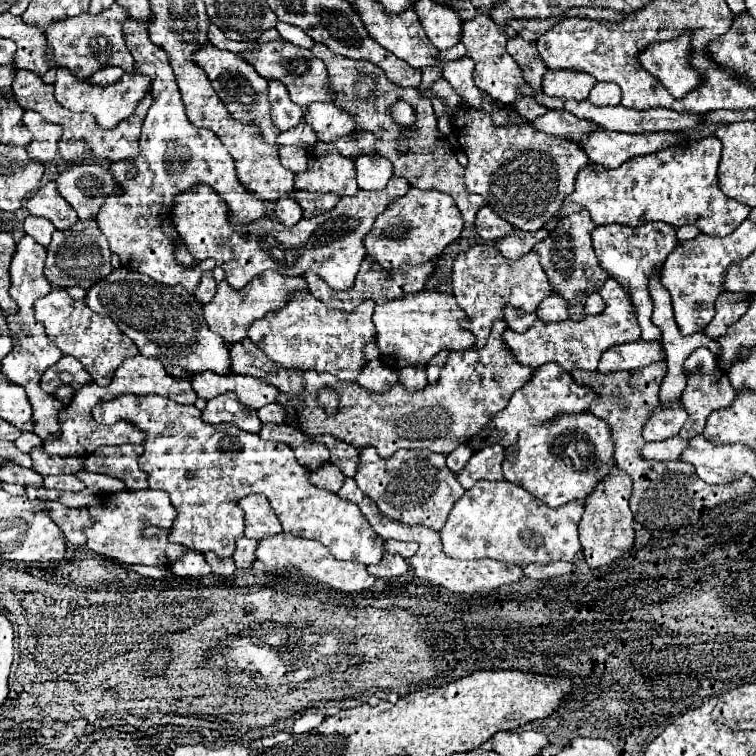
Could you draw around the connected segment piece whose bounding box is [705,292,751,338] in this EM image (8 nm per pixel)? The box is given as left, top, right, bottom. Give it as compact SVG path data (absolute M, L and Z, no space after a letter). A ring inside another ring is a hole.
M721 292L721 296L715 302L715 318L711 320L711 324L705 328L707 336L715 338L715 336L723 336L725 330L735 324L745 310L751 304L751 296L749 294L733 294L733 292Z

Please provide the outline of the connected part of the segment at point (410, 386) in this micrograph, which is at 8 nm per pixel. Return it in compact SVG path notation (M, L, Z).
M403 368L399 372L399 382L407 390L423 390L427 386L427 374L423 368Z

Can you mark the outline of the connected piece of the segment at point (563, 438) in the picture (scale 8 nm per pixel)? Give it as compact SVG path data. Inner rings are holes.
M591 412L561 414L553 422L519 432L519 440L511 448L505 448L503 474L547 506L559 508L571 500L585 500L595 490L595 484L611 474L611 468L615 468L613 452L613 436L605 420Z

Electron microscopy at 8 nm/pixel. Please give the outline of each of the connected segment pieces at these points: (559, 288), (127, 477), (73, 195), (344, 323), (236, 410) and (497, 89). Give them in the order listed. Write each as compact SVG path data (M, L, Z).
M581 210L573 216L559 218L555 228L547 234L545 240L535 244L533 252L539 254L541 266L557 294L567 298L571 302L571 320L581 320L583 318L583 304L579 298L583 294L593 294L609 276L599 268L599 262L595 258L595 252L591 248L591 232L597 228L597 224L587 216L587 210Z
M137 444L107 446L97 448L93 454L83 458L83 468L89 472L109 474L123 480L129 490L143 490L147 486L147 474L137 466L137 458L143 454L143 448Z
M75 164L57 176L57 188L81 220L97 216L103 200L119 192L107 164Z
M295 292L285 308L279 312L271 312L261 320L255 320L249 328L249 338L253 344L257 344L271 360L293 368L293 370L315 370L319 374L327 372L337 376L339 380L357 380L359 372L365 366L365 346L375 338L375 324L371 320L375 302L365 300L357 310L343 312L343 310L327 310L323 302L315 300L309 292Z
M233 392L215 396L215 400L207 400L207 408L203 410L203 420L207 424L227 422L245 432L255 432L255 434L259 434L259 428L263 426L263 422L257 416L257 410L239 404Z
M475 16L473 20L465 20L463 22L463 32L461 32L461 42L467 48L467 54L475 60L475 72L473 72L473 80L475 86L483 92L487 92L493 100L501 102L501 104L515 104L517 96L521 92L527 92L529 88L523 84L521 78L521 68L517 66L517 62L507 54L505 50L505 42L507 42L507 32L501 30L499 26L493 24L493 20L489 16Z

